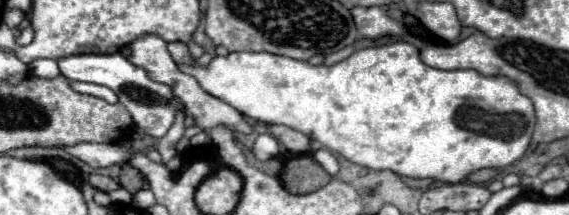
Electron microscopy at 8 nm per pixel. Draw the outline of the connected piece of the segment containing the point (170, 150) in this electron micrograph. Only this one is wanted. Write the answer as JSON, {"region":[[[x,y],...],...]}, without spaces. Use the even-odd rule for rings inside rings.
{"region":[[[177,114],[177,120],[175,120],[175,124],[171,126],[171,130],[169,130],[163,138],[157,140],[157,150],[159,150],[159,154],[163,156],[163,162],[165,162],[165,164],[177,154],[175,144],[183,138],[183,132],[185,132],[185,114]]]}

